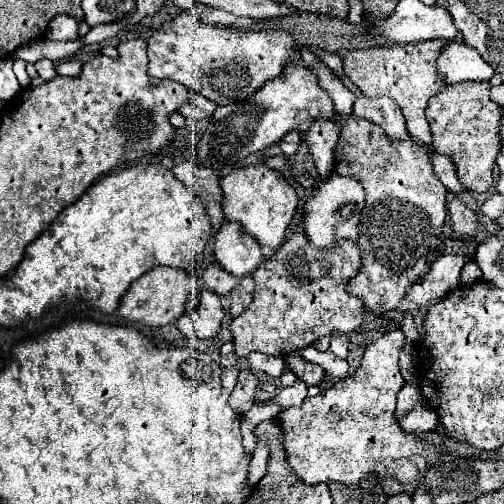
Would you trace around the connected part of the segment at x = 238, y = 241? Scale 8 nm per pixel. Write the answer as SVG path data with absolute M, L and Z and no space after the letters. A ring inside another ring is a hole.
M224 223L214 239L216 263L234 277L244 277L262 263L262 249L256 239L238 223Z

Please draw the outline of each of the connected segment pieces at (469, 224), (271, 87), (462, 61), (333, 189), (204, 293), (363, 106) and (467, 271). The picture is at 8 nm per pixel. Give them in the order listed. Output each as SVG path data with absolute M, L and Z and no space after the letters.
M446 191L446 207L448 207L448 213L450 213L450 219L456 221L456 237L472 237L476 233L476 213L472 209L468 209L456 193L452 191Z
M288 65L280 77L268 81L258 93L244 101L216 107L210 125L198 143L198 163L216 171L230 171L238 167L250 153L262 151L280 141L284 133L302 125L306 119L332 117L334 103L320 89L316 75L302 65Z
M448 43L444 51L440 51L436 59L436 69L440 79L450 83L462 83L462 81L490 81L494 69L466 43Z
M332 173L326 181L320 181L312 197L306 201L304 213L302 213L302 227L308 237L308 243L316 249L326 249L336 245L340 239L356 241L358 239L358 219L360 211L364 207L364 189L362 185L352 177L342 177Z
M202 289L198 291L198 305L196 307L186 305L184 313L176 321L176 327L186 335L210 339L220 329L222 317L224 317L222 299L216 293Z
M360 97L354 101L352 115L376 123L392 141L400 141L400 131L406 131L404 115L400 113L398 105L388 97Z
M468 257L466 265L462 267L459 284L474 285L474 283L476 283L476 281L480 281L480 279L482 279L482 271L480 267L478 267L476 261L474 261L472 257Z

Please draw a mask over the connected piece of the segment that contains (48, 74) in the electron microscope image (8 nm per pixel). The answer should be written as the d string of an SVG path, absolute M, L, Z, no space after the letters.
M40 59L40 61L36 63L36 71L38 71L38 75L42 77L42 81L50 81L50 79L56 75L54 63L52 63L50 59Z

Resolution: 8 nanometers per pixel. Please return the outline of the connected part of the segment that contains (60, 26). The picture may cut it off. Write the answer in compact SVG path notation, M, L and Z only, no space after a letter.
M56 15L50 21L50 27L46 29L46 37L56 41L74 41L76 33L78 33L78 21L70 19L70 15Z

